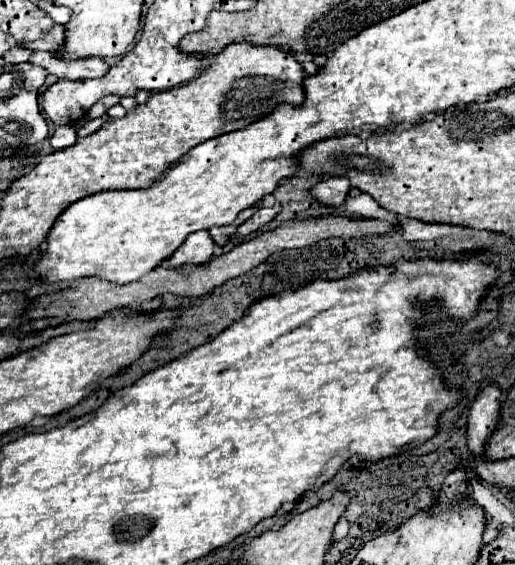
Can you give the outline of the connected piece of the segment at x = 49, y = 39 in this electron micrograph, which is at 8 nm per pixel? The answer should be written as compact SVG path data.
M56 25L50 33L46 33L42 39L28 43L24 47L32 49L32 51L60 51L62 47L62 39L64 39L64 25Z

